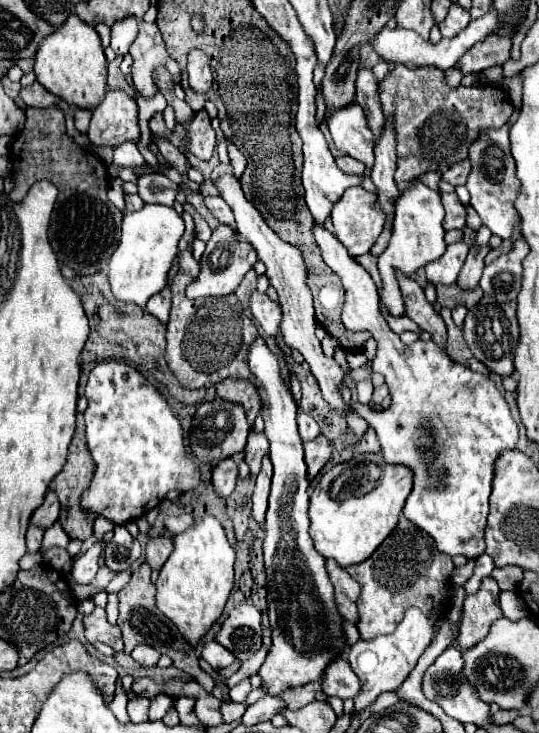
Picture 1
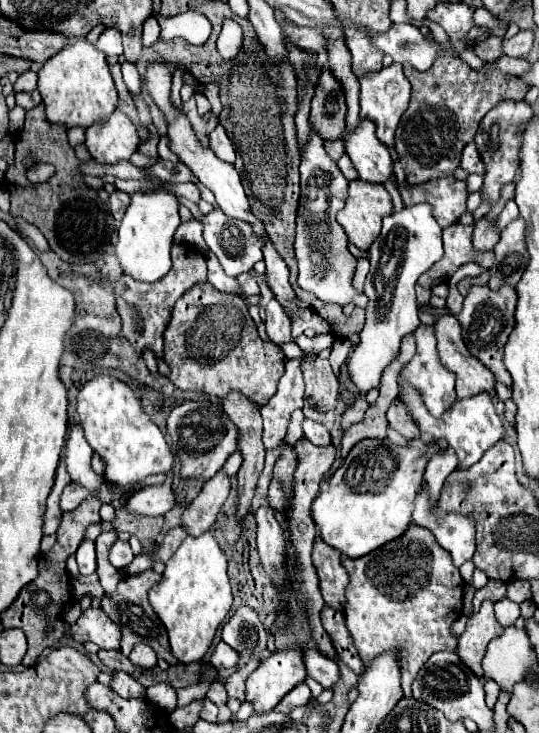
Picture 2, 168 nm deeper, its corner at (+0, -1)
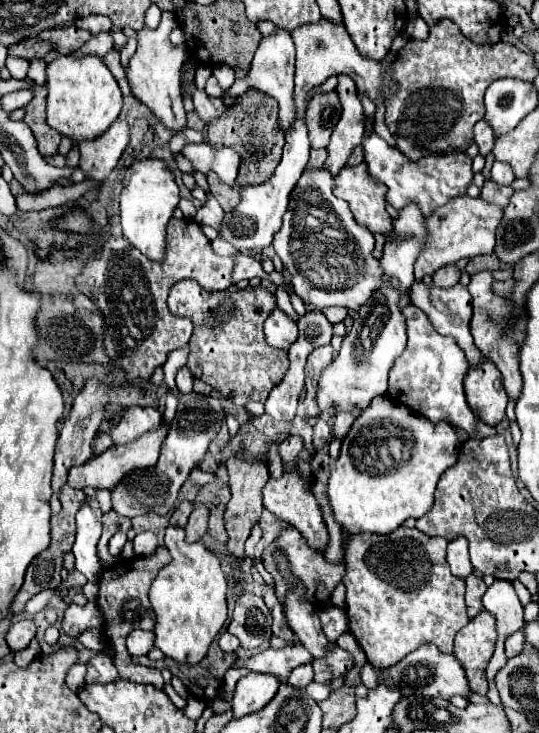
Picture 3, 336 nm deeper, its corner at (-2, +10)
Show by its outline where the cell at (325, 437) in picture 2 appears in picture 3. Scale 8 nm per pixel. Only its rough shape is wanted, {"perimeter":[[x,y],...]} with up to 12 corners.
{"perimeter":[[319,420],[313,428],[315,450],[327,444],[331,428],[327,422]]}

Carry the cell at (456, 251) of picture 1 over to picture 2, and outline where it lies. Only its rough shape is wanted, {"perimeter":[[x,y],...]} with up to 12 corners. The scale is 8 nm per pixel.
{"perimeter":[[473,225],[443,229],[443,257],[419,277],[431,289],[445,283],[461,265],[475,261],[488,270],[494,251],[477,253]]}

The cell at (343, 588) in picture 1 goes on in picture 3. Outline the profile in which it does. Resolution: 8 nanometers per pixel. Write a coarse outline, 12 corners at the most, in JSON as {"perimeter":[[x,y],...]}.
{"perimeter":[[283,462],[263,486],[271,514],[317,550],[329,542],[319,504]]}

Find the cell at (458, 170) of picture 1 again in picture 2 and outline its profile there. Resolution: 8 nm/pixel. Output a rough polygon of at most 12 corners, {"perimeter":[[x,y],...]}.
{"perimeter":[[475,143],[463,149],[461,167],[483,175],[483,161]]}

